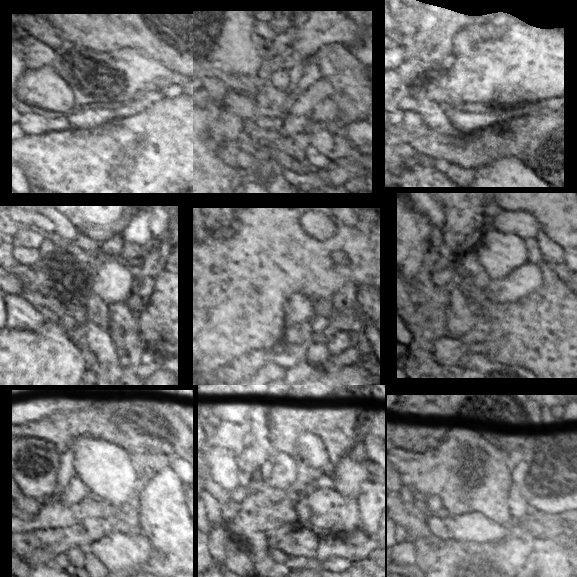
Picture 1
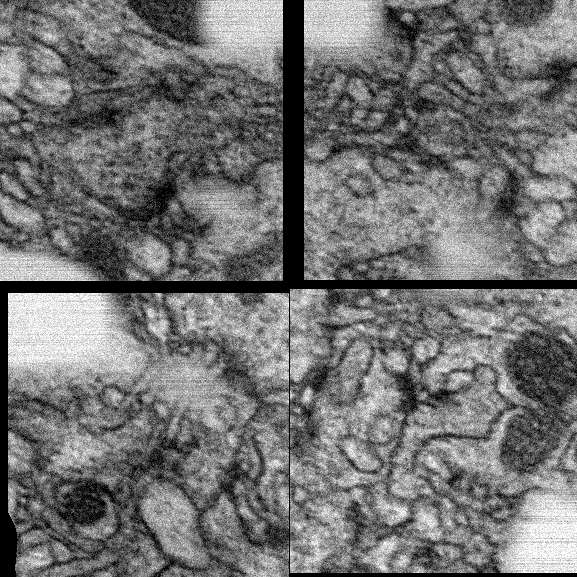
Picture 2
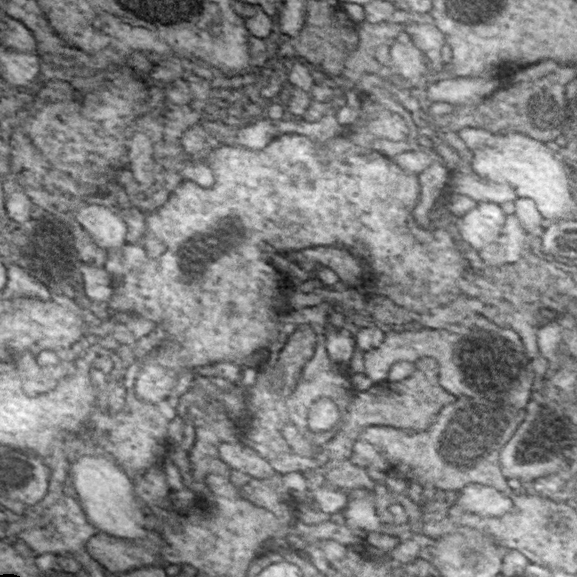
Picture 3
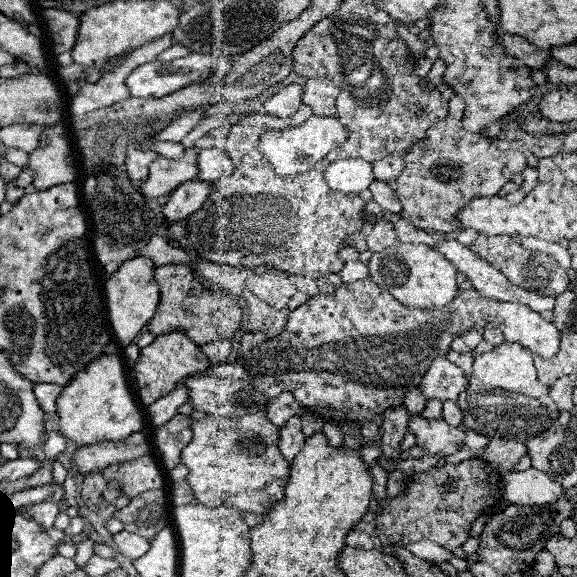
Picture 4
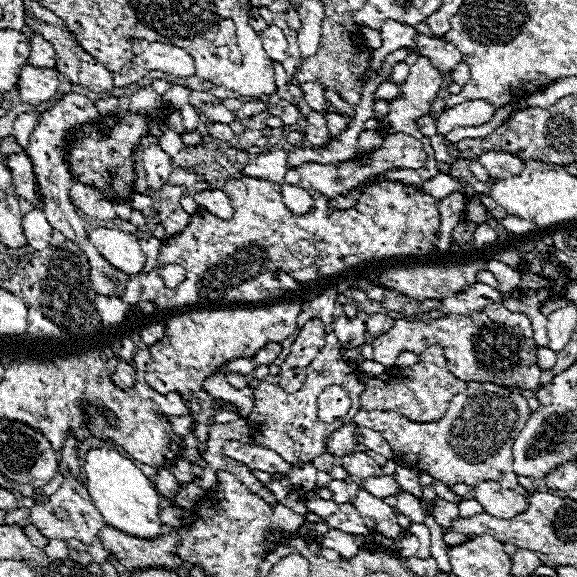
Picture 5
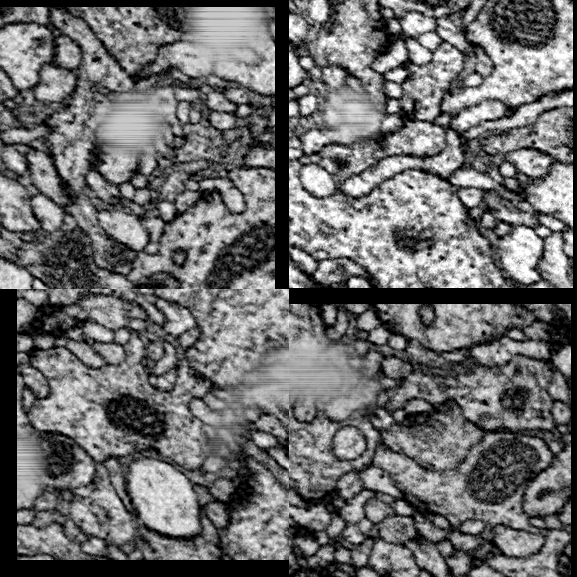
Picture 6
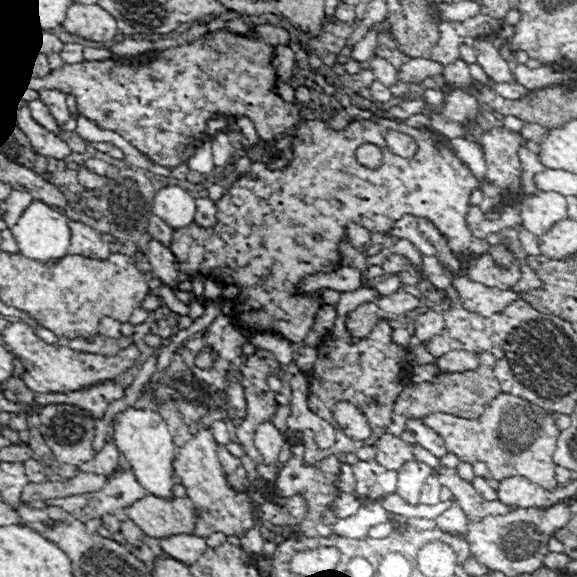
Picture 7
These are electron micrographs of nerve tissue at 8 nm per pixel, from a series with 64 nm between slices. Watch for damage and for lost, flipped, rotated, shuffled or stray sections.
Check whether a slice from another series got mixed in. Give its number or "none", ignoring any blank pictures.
4

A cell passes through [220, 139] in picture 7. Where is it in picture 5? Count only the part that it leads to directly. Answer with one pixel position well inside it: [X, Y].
[158, 167]

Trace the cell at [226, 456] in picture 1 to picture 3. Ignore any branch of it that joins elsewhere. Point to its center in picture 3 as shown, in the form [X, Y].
[222, 536]

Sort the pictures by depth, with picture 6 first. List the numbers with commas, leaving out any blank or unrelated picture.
6, 5, 3, 2, 7, 1

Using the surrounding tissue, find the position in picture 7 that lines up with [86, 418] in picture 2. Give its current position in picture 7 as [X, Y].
[78, 342]

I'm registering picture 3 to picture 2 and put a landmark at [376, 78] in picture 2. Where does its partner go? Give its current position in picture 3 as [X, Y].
[320, 68]

